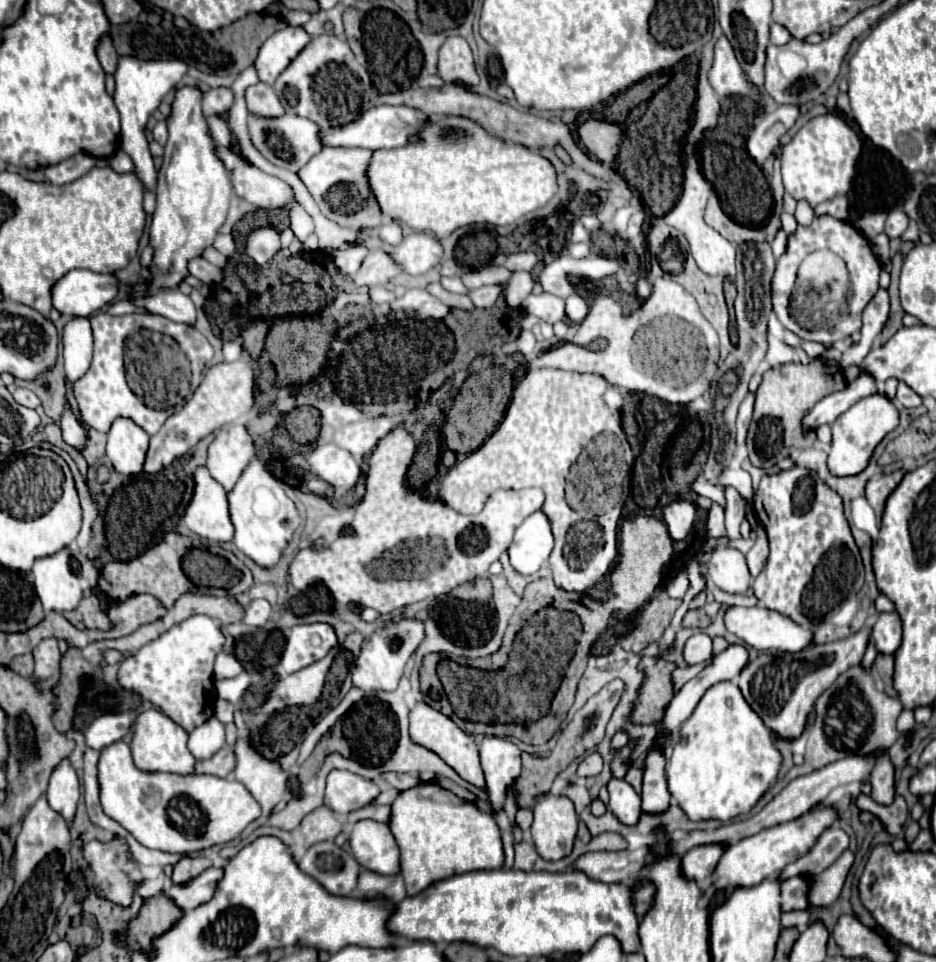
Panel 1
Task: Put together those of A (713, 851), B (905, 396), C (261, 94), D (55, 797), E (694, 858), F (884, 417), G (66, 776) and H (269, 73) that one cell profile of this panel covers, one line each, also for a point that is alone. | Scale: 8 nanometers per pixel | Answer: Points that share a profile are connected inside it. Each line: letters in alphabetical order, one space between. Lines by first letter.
A E
B
C
D G
F
H

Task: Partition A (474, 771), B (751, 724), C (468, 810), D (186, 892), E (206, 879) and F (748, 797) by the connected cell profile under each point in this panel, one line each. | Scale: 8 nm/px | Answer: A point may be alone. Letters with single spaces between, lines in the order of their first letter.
A
B F
C
D E

